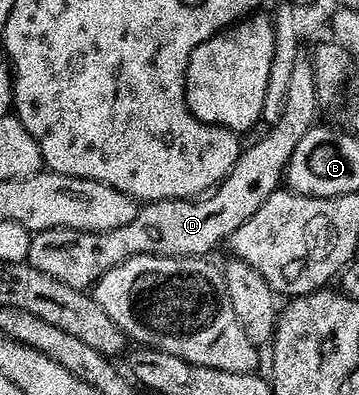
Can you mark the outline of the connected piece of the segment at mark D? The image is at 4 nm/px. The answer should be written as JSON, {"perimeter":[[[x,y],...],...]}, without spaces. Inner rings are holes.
{"perimeter":[[[299,57],[289,76],[286,103],[283,105],[282,116],[269,128],[263,139],[258,139],[250,148],[243,150],[238,156],[236,165],[228,172],[226,178],[213,188],[212,193],[205,197],[193,199],[155,199],[139,206],[136,217],[128,221],[128,225],[120,225],[120,229],[111,231],[73,231],[71,227],[57,227],[51,231],[39,231],[31,238],[29,262],[40,273],[48,273],[48,277],[56,277],[56,281],[62,281],[77,291],[86,291],[93,288],[94,284],[105,271],[112,269],[118,263],[130,259],[134,255],[165,255],[167,257],[206,257],[209,251],[217,243],[225,244],[252,213],[268,201],[268,197],[276,190],[284,179],[284,172],[296,145],[300,145],[300,137],[308,133],[310,127],[315,126],[320,108],[318,90],[314,80],[314,64],[309,58]]]}

